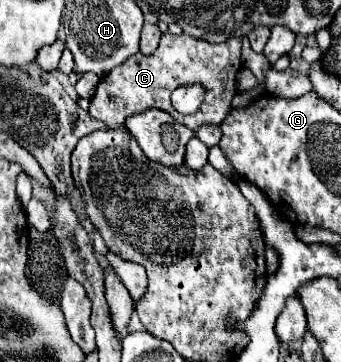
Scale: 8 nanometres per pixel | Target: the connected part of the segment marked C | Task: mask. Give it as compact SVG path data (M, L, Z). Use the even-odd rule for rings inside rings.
M164 33L160 39L158 49L152 55L136 53L124 61L124 65L118 65L108 75L104 75L96 87L94 97L90 99L88 113L94 119L104 121L110 129L120 129L124 125L124 119L134 113L142 113L150 107L162 109L174 117L176 123L196 131L202 125L220 125L224 117L232 111L232 97L236 95L234 79L236 73L242 69L242 39L230 37L224 43L212 45L208 41L194 39L186 33L172 35ZM186 83L200 83L206 87L206 99L198 113L194 115L180 115L172 103L170 93Z

